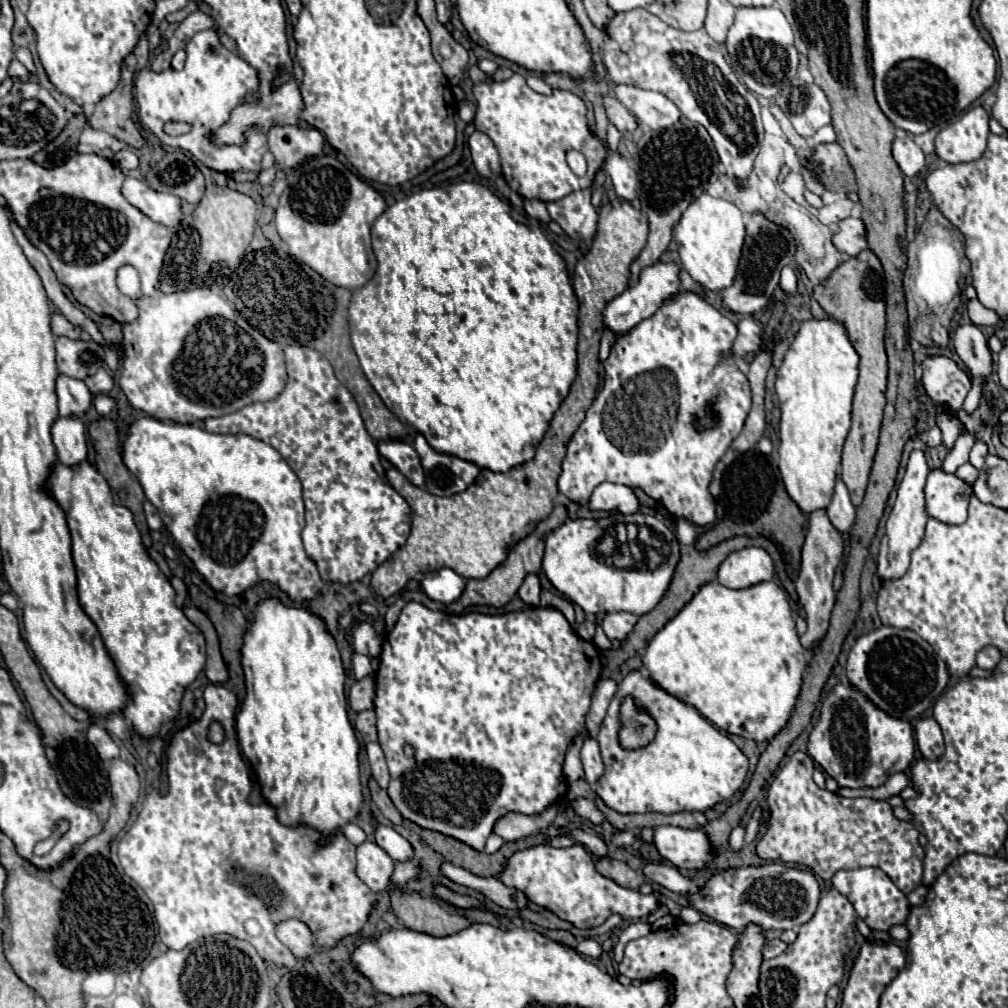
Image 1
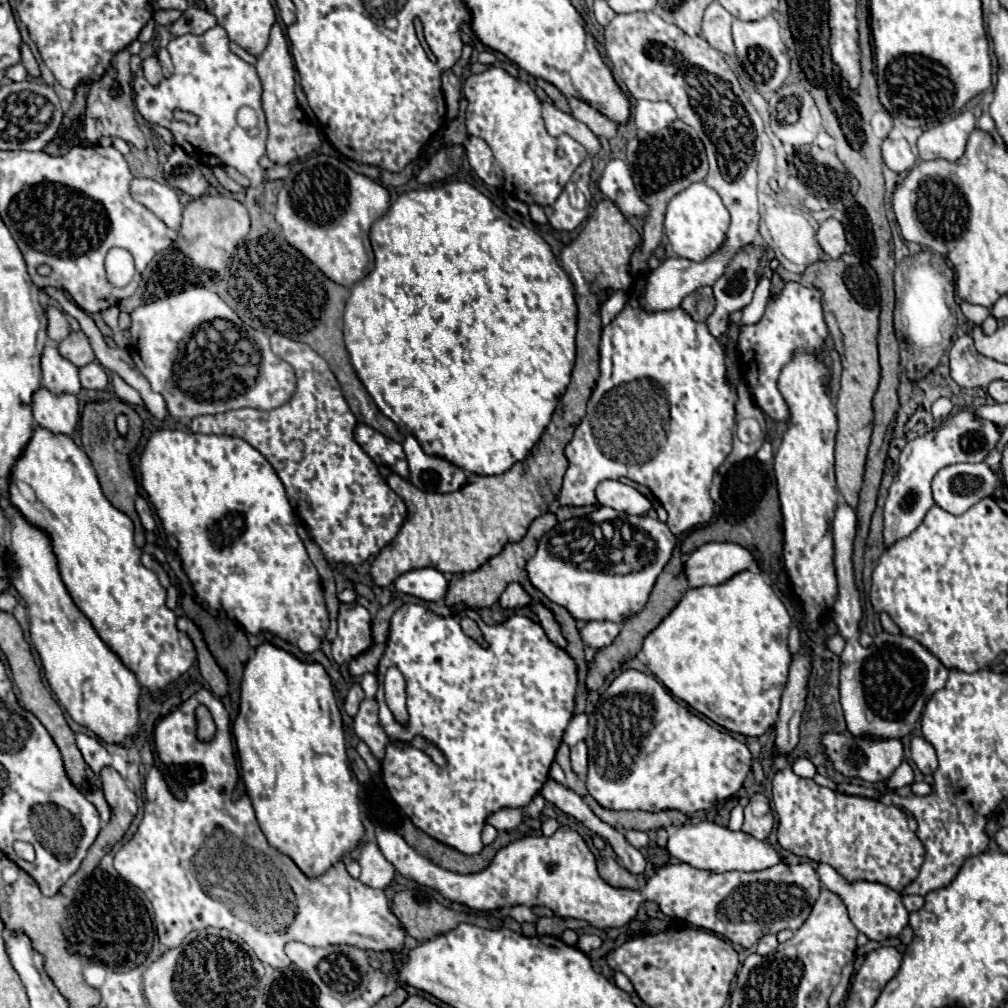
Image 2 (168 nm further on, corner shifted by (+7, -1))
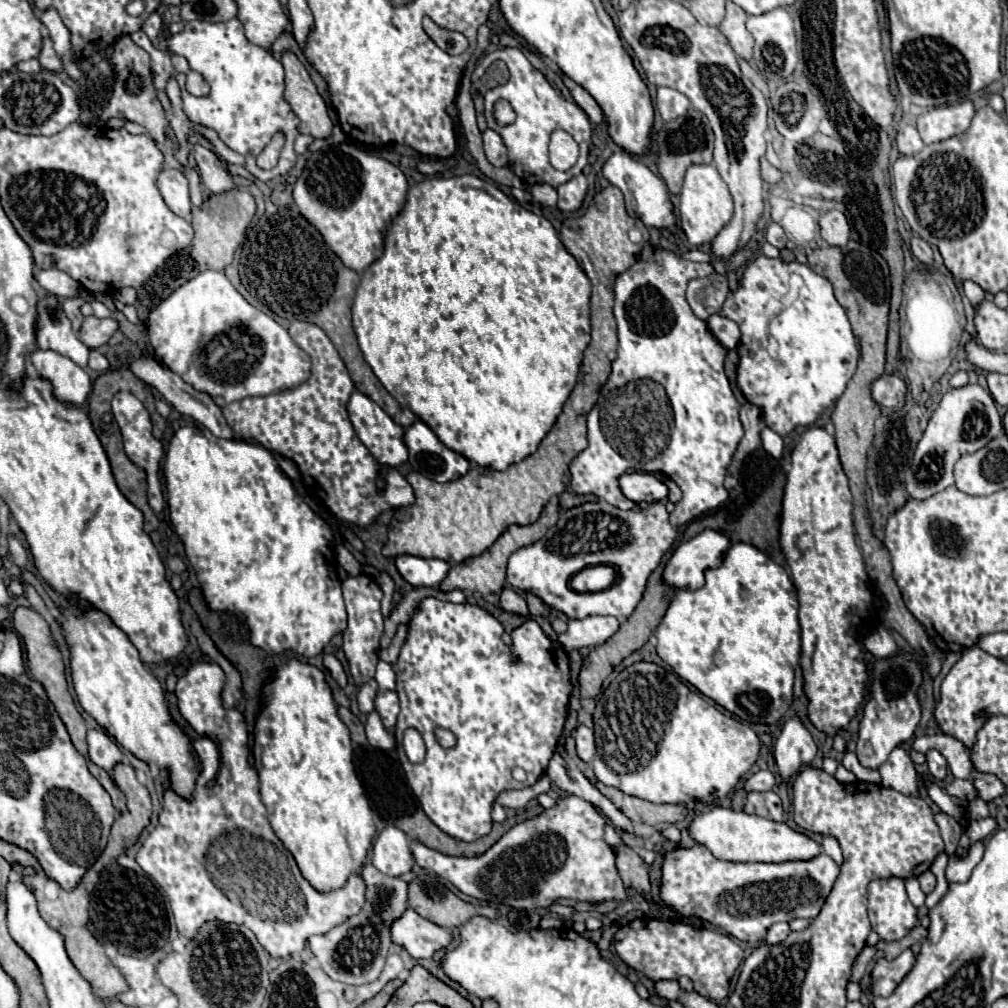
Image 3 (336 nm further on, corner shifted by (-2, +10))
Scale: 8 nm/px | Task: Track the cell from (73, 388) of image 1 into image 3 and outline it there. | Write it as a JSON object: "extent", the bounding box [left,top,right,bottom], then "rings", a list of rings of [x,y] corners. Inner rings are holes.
{"extent":[36,295,90,367],"rings":[[[54,295],[40,297],[36,339],[40,349],[52,349],[74,361],[78,367],[86,367],[90,349],[84,343],[80,343],[78,335],[70,327],[70,321],[60,309],[60,299]]]}

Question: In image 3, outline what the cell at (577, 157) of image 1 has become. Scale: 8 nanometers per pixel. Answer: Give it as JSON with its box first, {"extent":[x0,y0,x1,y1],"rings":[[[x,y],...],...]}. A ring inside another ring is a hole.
{"extent":[558,175,588,213],"rings":[[[584,175],[572,177],[568,183],[560,185],[558,189],[558,209],[574,213],[582,207],[582,201],[588,191],[588,181]]]}

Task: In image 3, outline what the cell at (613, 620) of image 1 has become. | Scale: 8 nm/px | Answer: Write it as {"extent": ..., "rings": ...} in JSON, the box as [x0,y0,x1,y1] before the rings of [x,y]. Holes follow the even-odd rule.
{"extent":[558,615,620,649],"rings":[[[590,615],[584,619],[574,619],[568,621],[568,631],[558,637],[558,643],[566,649],[582,649],[590,645],[602,645],[608,637],[616,633],[620,627],[616,617],[610,615]]]}

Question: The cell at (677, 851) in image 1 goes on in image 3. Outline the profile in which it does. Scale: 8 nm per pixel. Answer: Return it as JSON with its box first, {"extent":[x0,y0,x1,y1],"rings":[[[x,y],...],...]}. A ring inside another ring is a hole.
{"extent":[688,807,820,863],"rings":[[[714,807],[706,813],[694,817],[688,825],[690,837],[704,845],[716,859],[734,861],[734,863],[782,863],[782,861],[806,861],[808,857],[816,857],[820,853],[820,845],[810,837],[792,831],[786,823],[776,823],[770,819],[762,819],[756,815],[748,815],[744,811],[736,813],[732,809]]]}

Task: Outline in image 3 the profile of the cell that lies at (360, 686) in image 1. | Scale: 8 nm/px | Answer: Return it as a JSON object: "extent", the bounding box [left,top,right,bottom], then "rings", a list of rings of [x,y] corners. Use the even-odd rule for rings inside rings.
{"extent":[358,679,378,713],"rings":[[[374,679],[366,681],[360,691],[358,691],[358,707],[362,713],[372,713],[374,711],[374,697],[376,697],[376,691],[378,691],[378,683]]]}

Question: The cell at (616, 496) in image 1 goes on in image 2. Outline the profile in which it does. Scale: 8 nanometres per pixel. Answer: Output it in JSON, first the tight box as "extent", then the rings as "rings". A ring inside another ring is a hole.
{"extent":[597,480,653,516],"rings":[[[605,480],[597,486],[597,500],[601,506],[639,516],[647,514],[653,508],[653,504],[639,490],[615,480]]]}

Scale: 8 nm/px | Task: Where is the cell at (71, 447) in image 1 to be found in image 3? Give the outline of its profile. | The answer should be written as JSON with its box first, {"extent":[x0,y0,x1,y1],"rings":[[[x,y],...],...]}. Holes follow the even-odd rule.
{"extent":[30,349,92,407],"rings":[[[36,349],[36,353],[32,353],[30,363],[30,375],[46,379],[52,385],[52,393],[60,403],[68,407],[80,407],[86,403],[92,385],[84,369],[80,369],[66,357],[60,357],[58,353],[42,349]]]}

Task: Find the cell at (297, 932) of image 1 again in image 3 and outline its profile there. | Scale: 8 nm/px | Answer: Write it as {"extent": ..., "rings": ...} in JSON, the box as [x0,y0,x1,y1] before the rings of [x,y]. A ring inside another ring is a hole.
{"extent":[308,863,408,985],"rings":[[[366,863],[362,867],[360,875],[364,877],[364,883],[368,885],[366,905],[360,911],[360,915],[348,919],[344,925],[328,931],[324,935],[308,937],[308,947],[316,955],[322,969],[328,973],[328,977],[332,977],[340,983],[346,983],[346,985],[366,985],[380,977],[380,973],[384,969],[384,959],[386,959],[388,947],[390,947],[390,937],[388,937],[390,923],[396,917],[400,917],[400,913],[404,913],[404,909],[408,907],[408,899],[406,899],[408,885],[402,879],[380,873],[372,863]],[[344,937],[346,937],[346,953],[356,953],[356,969],[352,969],[352,967],[344,969],[336,961],[336,951],[338,951],[338,945],[344,941]]]}

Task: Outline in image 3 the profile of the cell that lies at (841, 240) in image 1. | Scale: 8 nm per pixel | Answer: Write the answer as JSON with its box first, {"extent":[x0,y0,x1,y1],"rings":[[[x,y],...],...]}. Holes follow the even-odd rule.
{"extent":[820,209,850,247],"rings":[[[836,209],[824,213],[820,217],[820,229],[822,229],[822,237],[828,245],[844,247],[848,243],[850,225],[848,225],[848,219],[844,213],[840,213]]]}

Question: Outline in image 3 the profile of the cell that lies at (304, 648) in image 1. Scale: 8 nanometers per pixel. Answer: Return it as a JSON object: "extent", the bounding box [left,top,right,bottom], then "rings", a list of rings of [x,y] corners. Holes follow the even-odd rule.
{"extent":[254,659,376,891],"rings":[[[290,659],[278,665],[272,679],[262,687],[262,709],[254,725],[254,767],[260,779],[262,803],[268,809],[268,821],[276,837],[294,855],[302,875],[318,891],[332,891],[346,883],[348,875],[358,871],[376,835],[370,800],[354,771],[350,731],[338,717],[332,689],[322,669]]]}

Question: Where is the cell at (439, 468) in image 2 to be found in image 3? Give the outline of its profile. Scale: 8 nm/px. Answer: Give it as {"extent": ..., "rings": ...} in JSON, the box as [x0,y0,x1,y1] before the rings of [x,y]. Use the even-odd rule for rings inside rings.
{"extent":[404,421,470,481],"rings":[[[416,421],[406,429],[404,443],[410,453],[410,467],[432,481],[454,481],[470,469],[468,459],[448,449],[422,421]]]}

